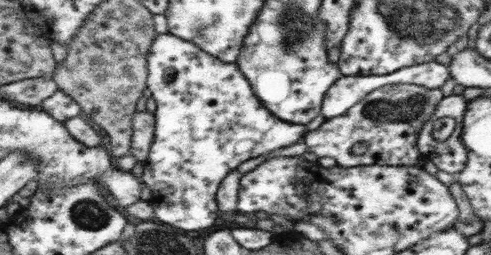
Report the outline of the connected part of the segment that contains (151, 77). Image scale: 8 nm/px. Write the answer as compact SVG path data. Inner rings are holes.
M157 33L147 60L146 84L157 107L154 112L155 135L148 158L144 161L141 179L153 191L150 203L155 211L154 220L185 231L211 228L219 210L215 194L225 176L250 158L302 141L307 127L287 123L274 116L258 100L238 65L220 60L188 40L170 33Z

